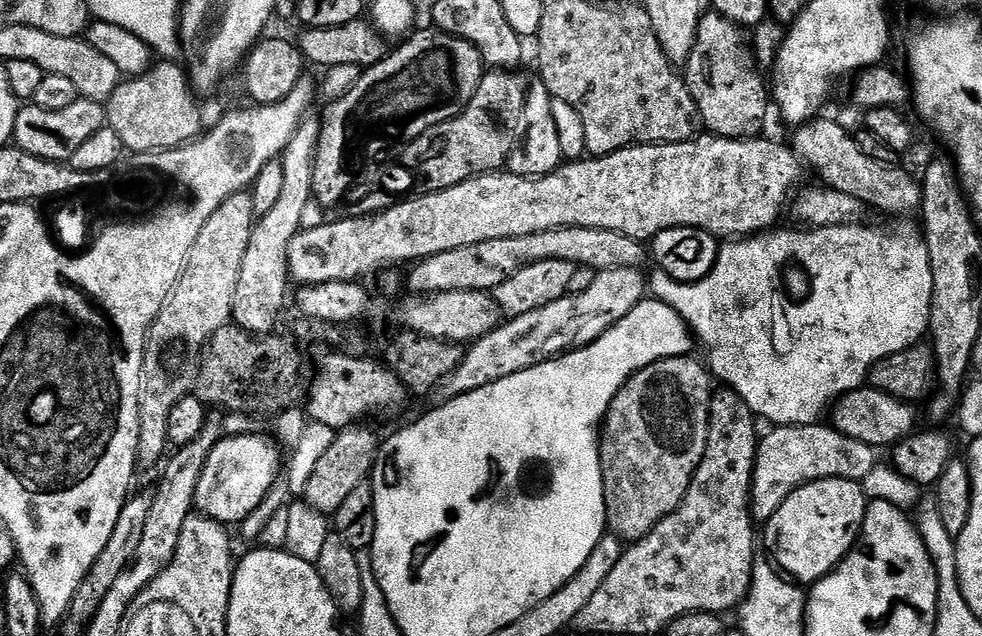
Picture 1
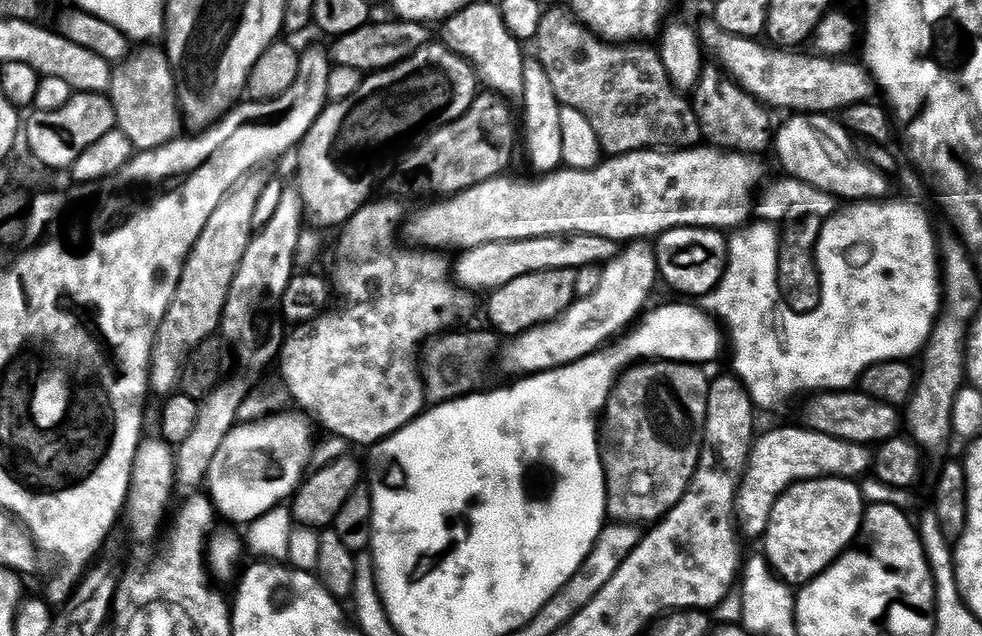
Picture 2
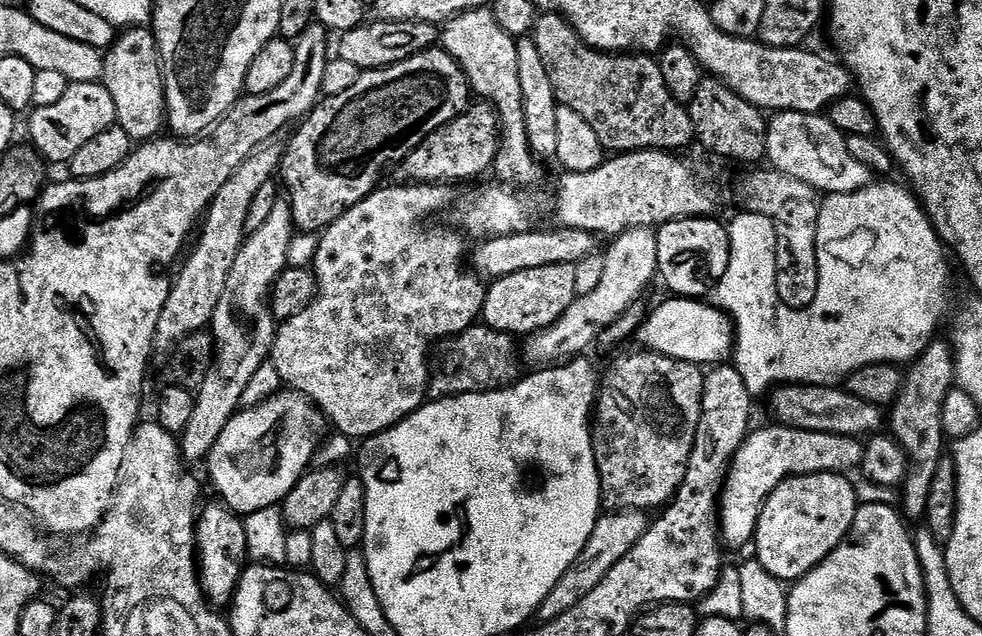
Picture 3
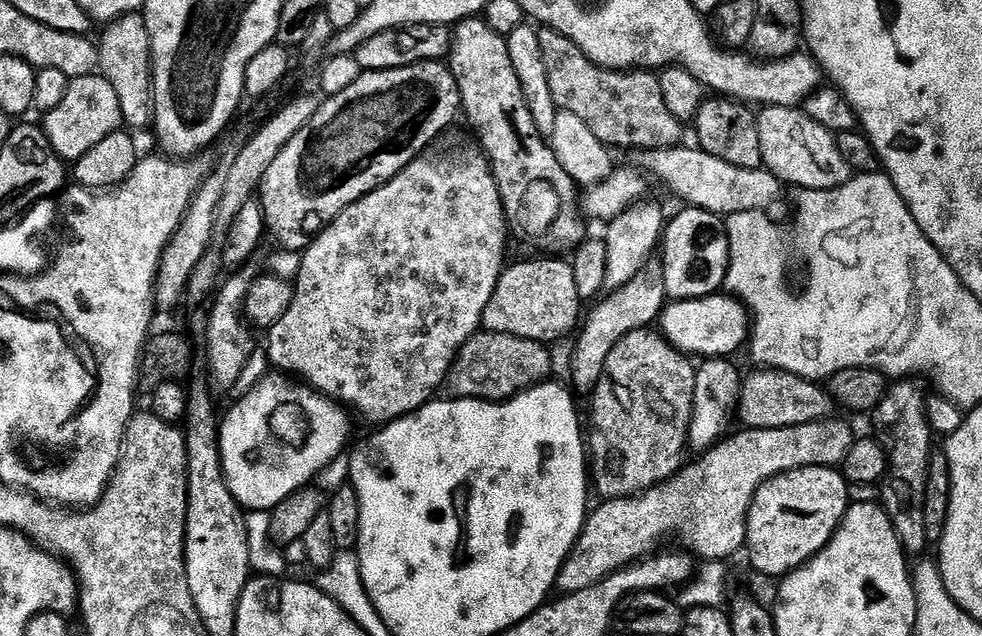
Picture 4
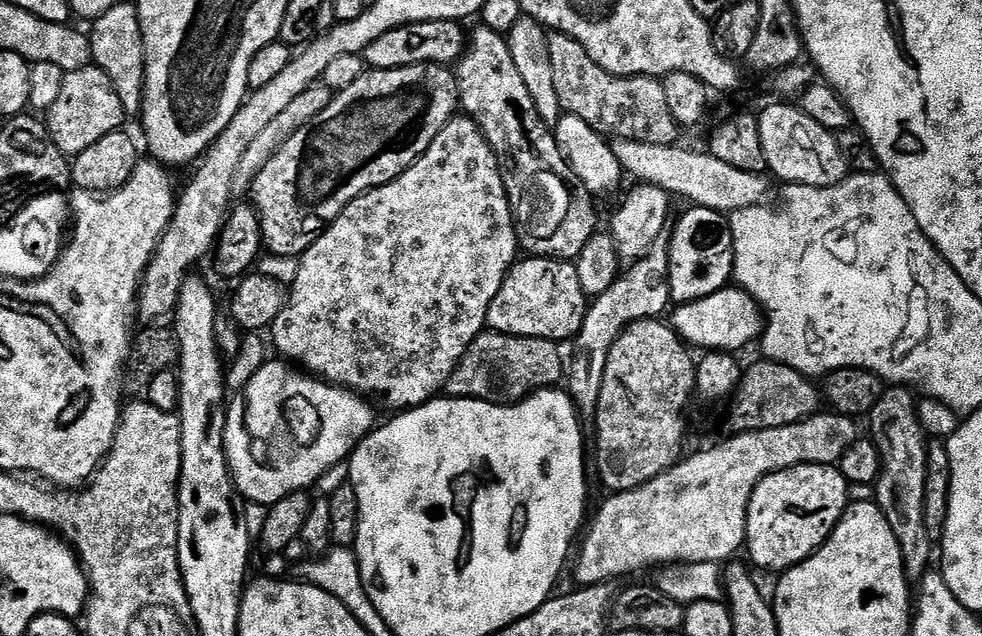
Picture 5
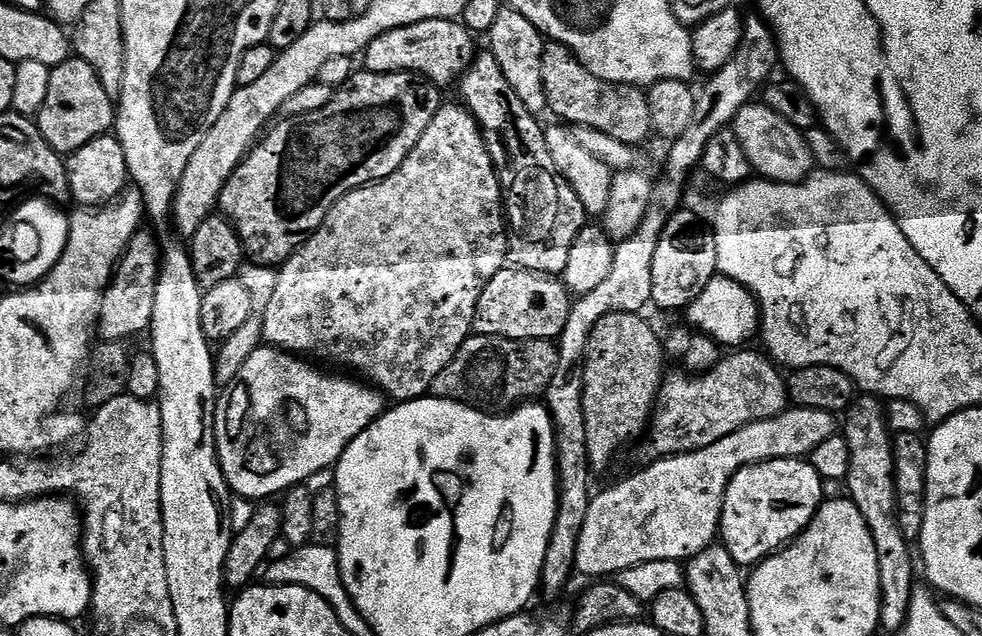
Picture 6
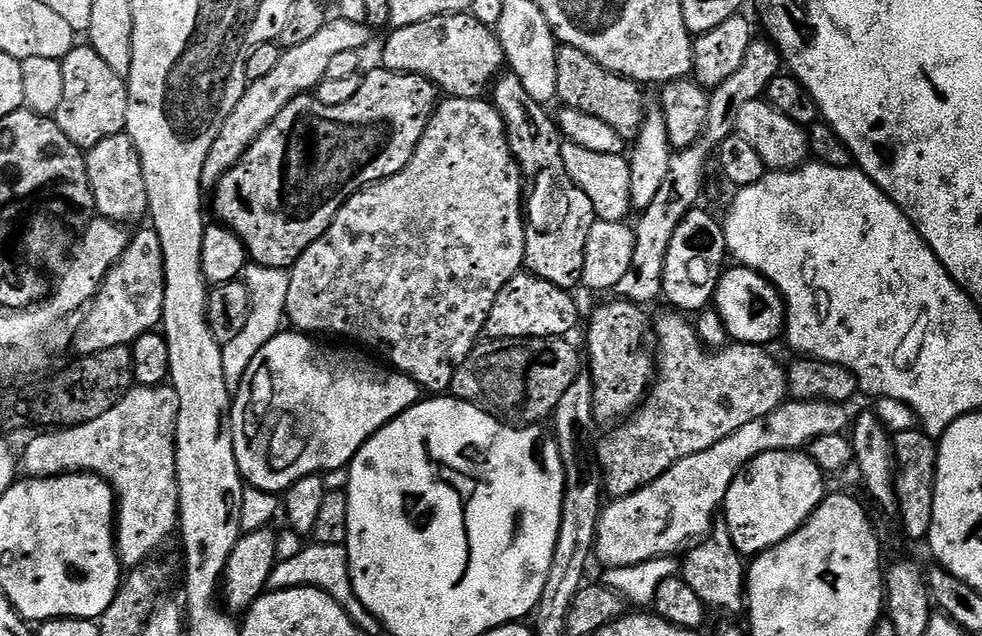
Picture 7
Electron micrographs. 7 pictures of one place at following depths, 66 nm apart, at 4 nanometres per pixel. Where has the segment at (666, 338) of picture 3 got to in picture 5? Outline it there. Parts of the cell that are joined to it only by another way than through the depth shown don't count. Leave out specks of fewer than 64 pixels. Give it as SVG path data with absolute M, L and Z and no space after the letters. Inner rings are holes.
M725 286L714 294L710 294L701 300L692 300L689 304L680 304L677 312L673 311L670 316L670 323L680 335L681 340L689 345L704 348L700 350L715 350L727 352L729 354L739 353L739 348L743 344L748 344L751 340L759 341L762 336L762 309L743 288L739 286Z

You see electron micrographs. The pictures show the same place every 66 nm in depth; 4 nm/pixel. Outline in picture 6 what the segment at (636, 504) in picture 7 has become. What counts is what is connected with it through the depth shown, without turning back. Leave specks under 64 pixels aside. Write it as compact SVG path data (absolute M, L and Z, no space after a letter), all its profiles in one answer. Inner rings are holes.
M792 406L774 418L742 426L742 430L697 452L684 452L680 456L657 459L652 462L656 464L626 477L621 484L616 484L613 488L598 493L597 496L595 493L591 497L588 514L580 531L575 571L579 575L581 572L584 576L596 576L592 578L616 578L621 572L642 567L644 563L693 560L698 554L702 554L717 543L721 535L720 519L724 517L724 499L732 479L740 470L751 464L760 464L763 460L778 458L795 460L811 457L816 447L837 435L836 420L837 417L826 410Z

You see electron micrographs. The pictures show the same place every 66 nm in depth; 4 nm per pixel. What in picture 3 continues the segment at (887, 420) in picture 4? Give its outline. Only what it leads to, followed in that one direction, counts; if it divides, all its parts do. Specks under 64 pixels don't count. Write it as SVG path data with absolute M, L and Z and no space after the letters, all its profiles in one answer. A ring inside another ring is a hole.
M935 339L916 357L911 365L912 373L910 371L907 373L900 397L890 408L892 412L891 435L904 448L910 465L910 471L902 483L902 491L904 490L902 512L909 521L925 519L931 486L940 461L945 455L944 417L946 405L949 403L947 402L948 391L956 384L956 362L953 345L949 341L947 344L946 341L940 339Z

